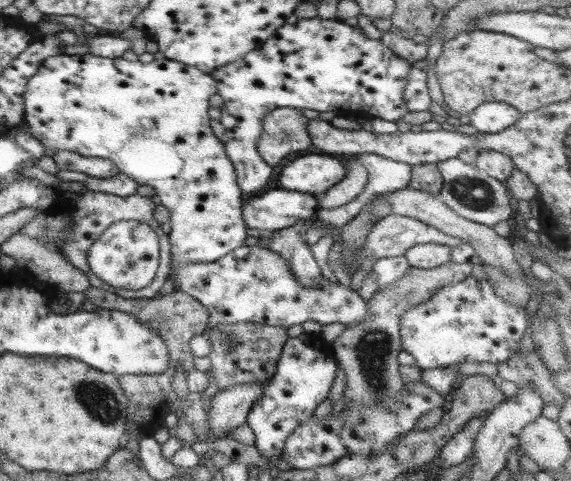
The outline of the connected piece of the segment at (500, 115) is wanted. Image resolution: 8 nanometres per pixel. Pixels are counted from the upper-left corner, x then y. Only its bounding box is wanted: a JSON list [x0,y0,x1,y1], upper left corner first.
[468,102,522,133]

